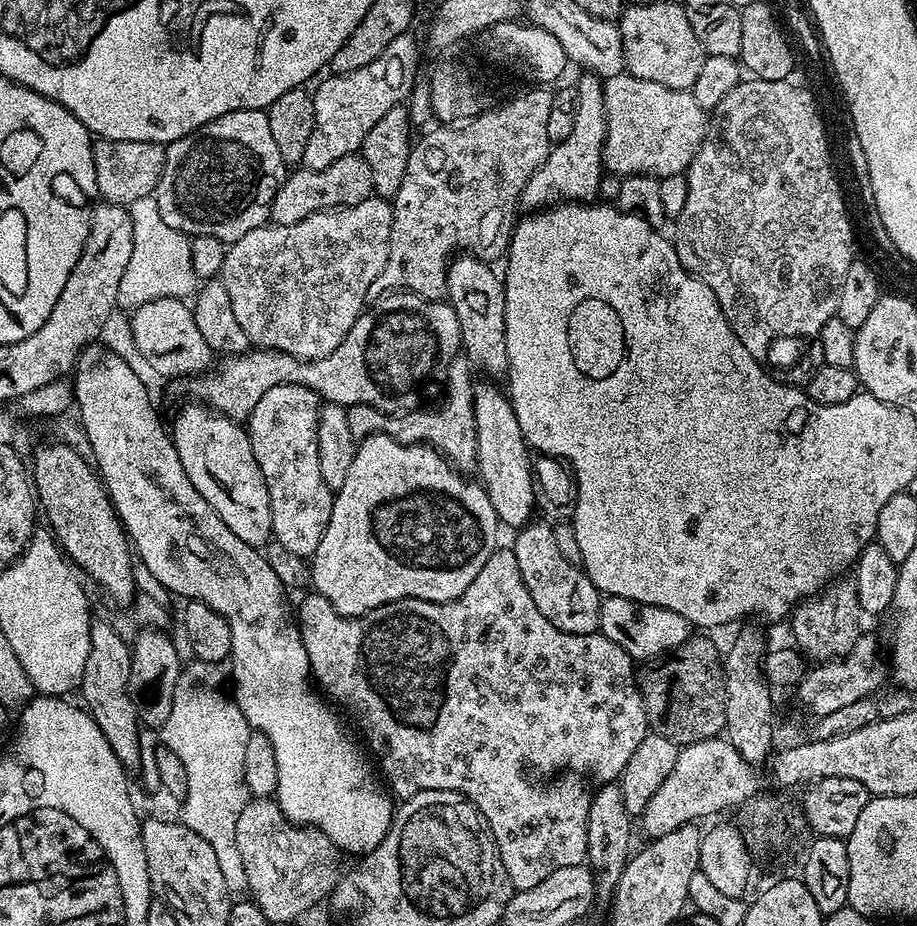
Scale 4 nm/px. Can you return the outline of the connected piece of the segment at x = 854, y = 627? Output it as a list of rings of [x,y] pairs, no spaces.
[[[852,578],[844,579],[833,579],[819,595],[795,605],[790,613],[792,636],[796,639],[795,647],[809,661],[823,662],[840,659],[850,650],[854,650],[862,634],[862,628],[860,628],[862,613],[858,602],[856,582]]]

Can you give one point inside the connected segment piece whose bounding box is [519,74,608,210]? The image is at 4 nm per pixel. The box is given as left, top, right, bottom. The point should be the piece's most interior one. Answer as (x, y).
(573, 169)

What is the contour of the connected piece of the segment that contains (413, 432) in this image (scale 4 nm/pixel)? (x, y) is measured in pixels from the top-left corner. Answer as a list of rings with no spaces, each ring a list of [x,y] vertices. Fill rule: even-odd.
[[[461,354],[452,359],[446,377],[448,397],[437,412],[416,412],[409,410],[403,414],[389,414],[382,410],[374,410],[374,406],[365,404],[347,405],[350,418],[350,434],[357,438],[366,436],[389,436],[403,444],[426,444],[441,452],[448,463],[461,473],[468,474],[476,468],[478,458],[478,438],[474,426],[474,369],[467,356]],[[471,470],[471,471],[470,471]]]

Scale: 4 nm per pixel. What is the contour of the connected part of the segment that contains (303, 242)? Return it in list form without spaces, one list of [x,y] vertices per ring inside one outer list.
[[[373,194],[354,206],[327,208],[290,226],[269,222],[263,228],[250,230],[250,234],[242,234],[224,253],[222,279],[230,293],[234,315],[249,341],[256,348],[275,348],[299,360],[317,360],[334,354],[342,346],[342,338],[350,334],[350,326],[365,311],[370,286],[382,274],[382,266],[386,266],[391,225],[391,203]]]

